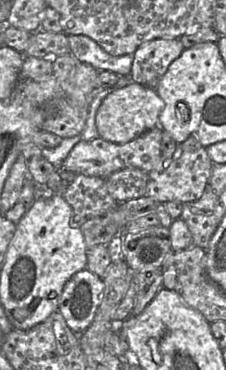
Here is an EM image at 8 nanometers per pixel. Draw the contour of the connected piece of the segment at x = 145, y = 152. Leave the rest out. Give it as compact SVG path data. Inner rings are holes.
M158 125L125 144L117 144L100 137L90 141L81 140L71 150L61 168L76 174L102 178L125 168L138 168L149 173L161 159L162 132Z

